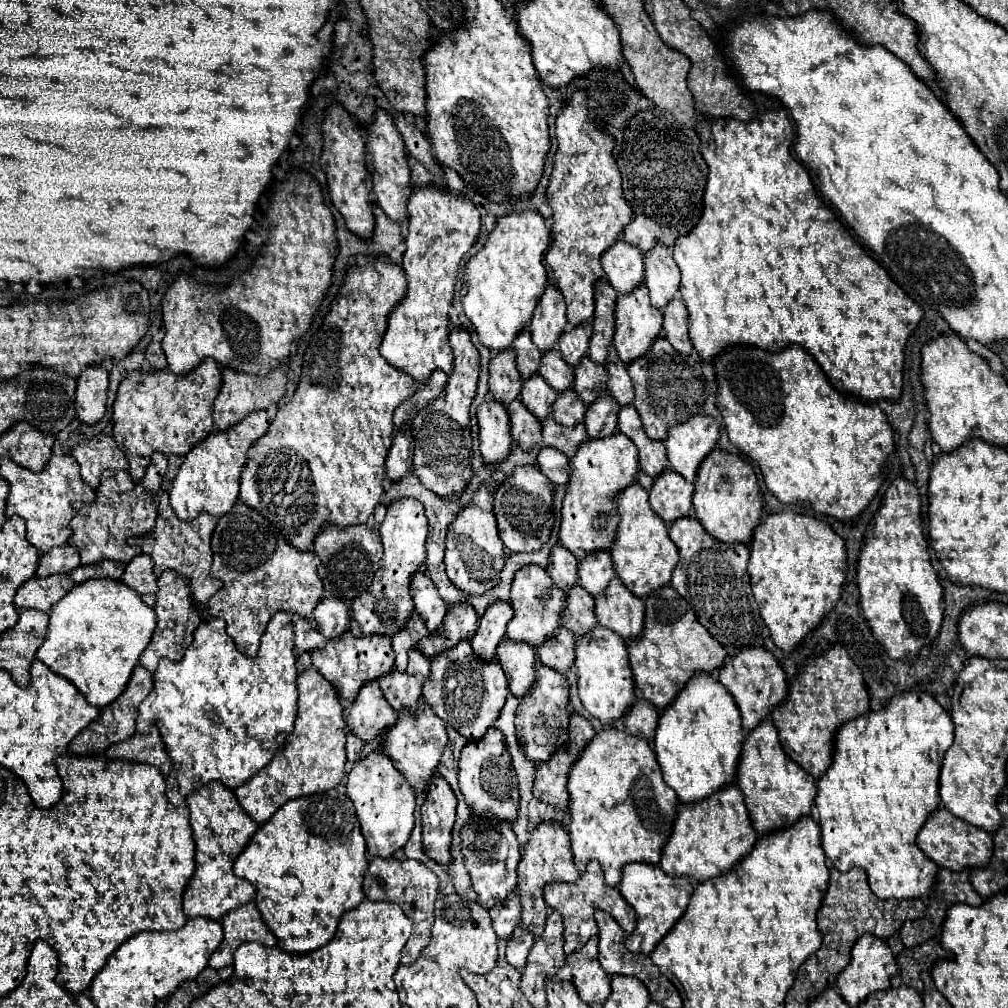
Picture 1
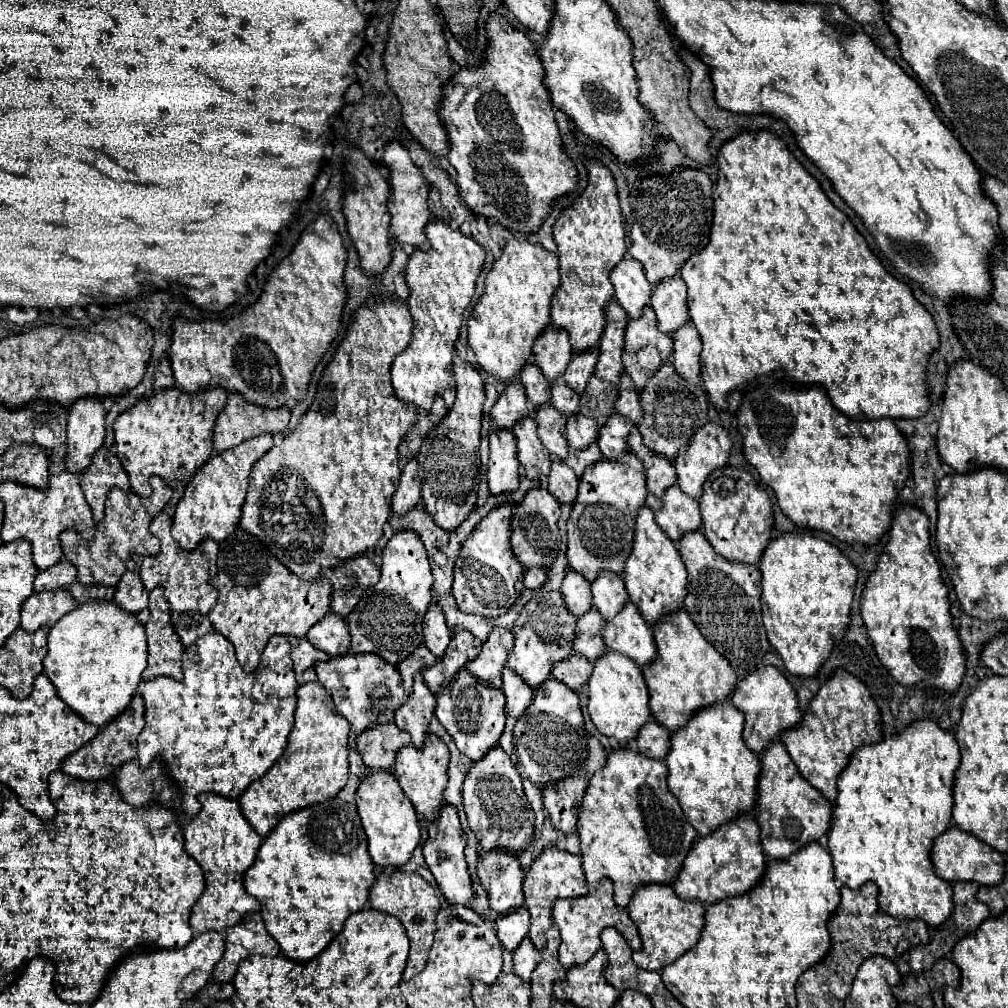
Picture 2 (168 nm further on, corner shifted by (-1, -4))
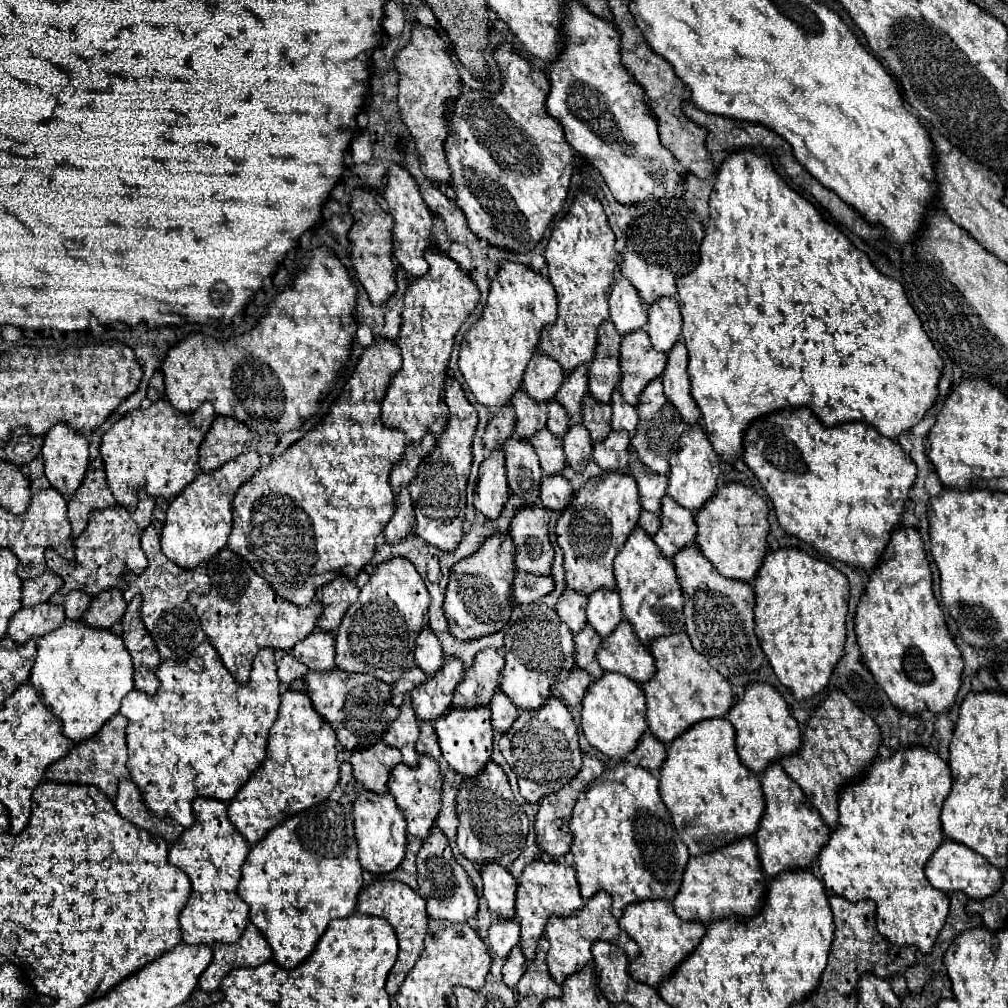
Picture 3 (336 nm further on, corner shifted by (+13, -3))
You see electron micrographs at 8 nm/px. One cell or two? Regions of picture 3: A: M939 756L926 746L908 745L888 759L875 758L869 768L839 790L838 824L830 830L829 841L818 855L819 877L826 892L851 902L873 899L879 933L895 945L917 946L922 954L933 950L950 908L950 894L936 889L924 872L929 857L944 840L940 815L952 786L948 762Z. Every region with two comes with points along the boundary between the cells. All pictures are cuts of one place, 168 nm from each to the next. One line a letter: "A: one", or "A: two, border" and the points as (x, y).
A: one

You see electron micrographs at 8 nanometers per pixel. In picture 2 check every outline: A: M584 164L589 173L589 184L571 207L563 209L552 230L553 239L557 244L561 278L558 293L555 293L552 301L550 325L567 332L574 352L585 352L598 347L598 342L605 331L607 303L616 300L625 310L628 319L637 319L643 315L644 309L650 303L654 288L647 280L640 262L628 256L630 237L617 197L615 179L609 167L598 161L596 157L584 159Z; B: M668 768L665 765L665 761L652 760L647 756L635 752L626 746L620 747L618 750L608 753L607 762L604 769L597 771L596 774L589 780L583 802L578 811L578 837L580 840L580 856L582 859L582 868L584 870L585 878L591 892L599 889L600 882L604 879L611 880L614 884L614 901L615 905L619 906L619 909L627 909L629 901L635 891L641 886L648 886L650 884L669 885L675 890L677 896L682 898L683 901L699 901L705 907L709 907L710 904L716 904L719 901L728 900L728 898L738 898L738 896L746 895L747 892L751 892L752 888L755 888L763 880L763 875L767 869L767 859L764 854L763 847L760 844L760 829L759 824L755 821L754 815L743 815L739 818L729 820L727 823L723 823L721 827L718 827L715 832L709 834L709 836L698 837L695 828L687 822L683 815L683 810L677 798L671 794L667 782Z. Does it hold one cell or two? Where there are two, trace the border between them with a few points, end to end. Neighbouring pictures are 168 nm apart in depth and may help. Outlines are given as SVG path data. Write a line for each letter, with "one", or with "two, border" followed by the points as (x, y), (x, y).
A: two, border (627, 256), (609, 275), (609, 279), (614, 287), (613, 297), (615, 299)
B: two, border (697, 836), (685, 856), (683, 865), (672, 885)

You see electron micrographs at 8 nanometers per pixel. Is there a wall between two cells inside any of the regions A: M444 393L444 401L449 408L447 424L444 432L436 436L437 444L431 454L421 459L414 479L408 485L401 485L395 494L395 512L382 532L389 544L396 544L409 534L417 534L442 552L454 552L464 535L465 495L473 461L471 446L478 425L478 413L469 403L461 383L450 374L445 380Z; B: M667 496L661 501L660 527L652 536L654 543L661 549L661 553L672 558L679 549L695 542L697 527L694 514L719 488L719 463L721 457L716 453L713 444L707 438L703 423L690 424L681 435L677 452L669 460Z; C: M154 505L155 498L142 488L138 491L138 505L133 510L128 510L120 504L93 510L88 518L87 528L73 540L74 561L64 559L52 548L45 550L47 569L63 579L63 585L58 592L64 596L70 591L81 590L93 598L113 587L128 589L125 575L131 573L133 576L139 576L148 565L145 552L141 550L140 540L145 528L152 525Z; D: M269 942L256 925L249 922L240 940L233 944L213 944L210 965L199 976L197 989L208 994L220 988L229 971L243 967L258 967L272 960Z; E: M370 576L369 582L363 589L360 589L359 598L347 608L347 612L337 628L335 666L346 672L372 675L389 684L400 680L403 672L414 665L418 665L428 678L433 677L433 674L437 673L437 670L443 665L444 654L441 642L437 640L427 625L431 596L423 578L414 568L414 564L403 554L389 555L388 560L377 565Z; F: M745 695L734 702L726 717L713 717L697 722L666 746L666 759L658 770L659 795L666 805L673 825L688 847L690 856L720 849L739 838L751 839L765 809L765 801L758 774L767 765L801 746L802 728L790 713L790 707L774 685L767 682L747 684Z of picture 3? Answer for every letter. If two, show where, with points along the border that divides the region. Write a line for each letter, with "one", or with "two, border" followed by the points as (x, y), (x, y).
A: two, border (408, 485), (407, 490), (411, 498), (415, 518), (413, 525), (414, 533)
B: two, border (667, 495), (681, 505), (694, 513)
C: one
D: one
E: two, border (426, 624), (414, 640), (413, 656), (416, 664)
F: two, border (725, 718), (734, 728), (734, 743), (738, 757), (757, 774)

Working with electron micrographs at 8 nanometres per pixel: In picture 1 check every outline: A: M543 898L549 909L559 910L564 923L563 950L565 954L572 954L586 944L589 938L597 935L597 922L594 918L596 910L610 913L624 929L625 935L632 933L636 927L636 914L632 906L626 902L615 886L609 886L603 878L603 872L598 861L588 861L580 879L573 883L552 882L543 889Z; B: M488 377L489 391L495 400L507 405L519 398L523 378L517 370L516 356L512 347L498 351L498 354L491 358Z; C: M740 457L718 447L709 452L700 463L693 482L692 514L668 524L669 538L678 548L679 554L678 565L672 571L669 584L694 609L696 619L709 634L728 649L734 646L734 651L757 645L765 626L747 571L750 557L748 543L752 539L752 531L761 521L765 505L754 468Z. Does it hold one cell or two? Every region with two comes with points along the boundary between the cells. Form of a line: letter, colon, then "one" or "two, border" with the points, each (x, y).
A: one
B: one
C: two, border (692, 513), (710, 534), (722, 542), (740, 541), (747, 544)

